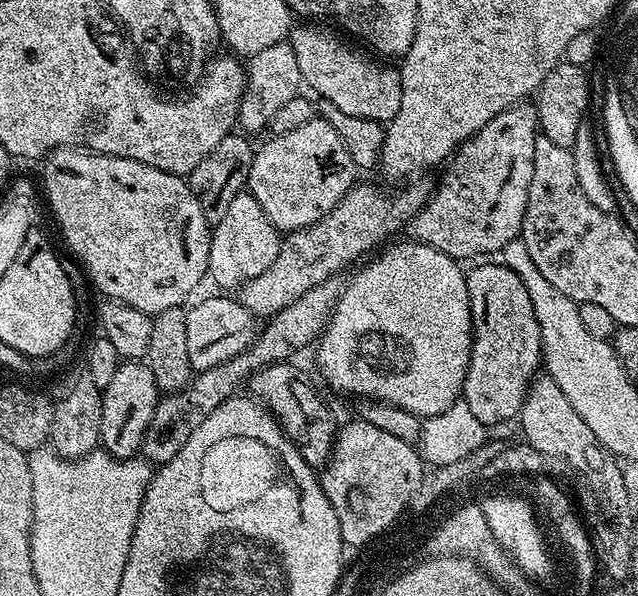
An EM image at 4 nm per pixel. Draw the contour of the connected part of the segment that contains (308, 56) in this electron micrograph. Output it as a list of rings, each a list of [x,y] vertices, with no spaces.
[[[293,27],[290,43],[298,58],[301,81],[307,87],[309,84],[320,95],[321,101],[333,103],[343,113],[366,120],[387,122],[398,114],[402,106],[402,82],[399,71],[388,65],[391,63],[381,62],[367,51],[359,52],[335,40],[324,28]]]

